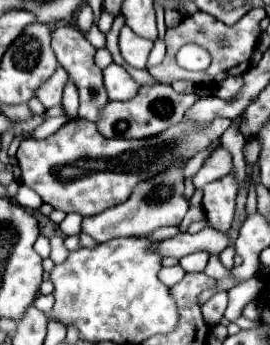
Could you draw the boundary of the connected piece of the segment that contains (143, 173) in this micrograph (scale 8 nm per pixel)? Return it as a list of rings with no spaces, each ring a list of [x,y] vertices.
[[[220,117],[206,125],[206,129],[194,129],[190,121],[182,121],[158,137],[122,141],[102,137],[96,123],[72,119],[48,139],[22,141],[16,157],[22,171],[22,183],[34,189],[44,203],[50,203],[54,209],[64,213],[80,213],[86,217],[126,201],[126,197],[130,197],[130,189],[134,189],[138,181],[154,177],[154,173],[162,173],[162,169],[166,169],[166,165],[174,165],[178,157],[196,155],[200,149],[208,147],[210,141],[222,137],[230,125],[230,119]]]

